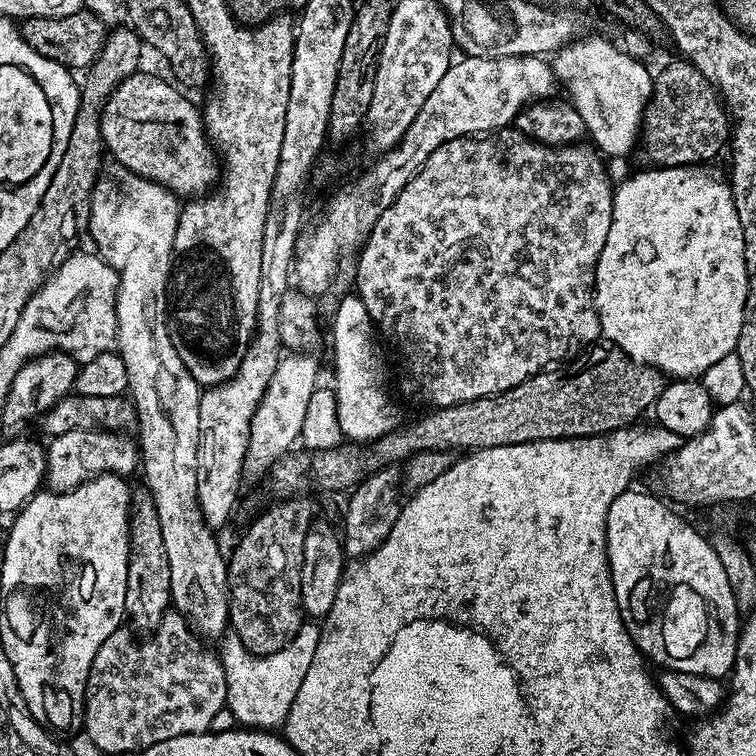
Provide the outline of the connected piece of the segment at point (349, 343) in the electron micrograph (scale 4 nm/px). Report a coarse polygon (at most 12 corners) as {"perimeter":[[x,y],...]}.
{"perimeter":[[359,295],[332,316],[336,423],[352,442],[401,427]]}

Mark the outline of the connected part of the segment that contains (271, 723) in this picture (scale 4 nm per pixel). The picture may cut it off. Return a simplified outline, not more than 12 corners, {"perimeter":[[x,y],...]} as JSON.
{"perimeter":[[305,622],[284,648],[220,640],[225,707],[237,723],[283,727],[321,627]]}

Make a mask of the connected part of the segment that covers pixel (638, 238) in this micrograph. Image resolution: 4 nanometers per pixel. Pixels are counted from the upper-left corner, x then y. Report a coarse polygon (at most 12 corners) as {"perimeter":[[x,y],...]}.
{"perimeter":[[656,166],[612,194],[603,339],[668,378],[736,351],[732,189]]}

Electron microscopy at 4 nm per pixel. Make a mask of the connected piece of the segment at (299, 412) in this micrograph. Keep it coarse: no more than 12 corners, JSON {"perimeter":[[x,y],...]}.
{"perimeter":[[281,355],[253,414],[246,461],[267,473],[300,440],[314,357]]}

